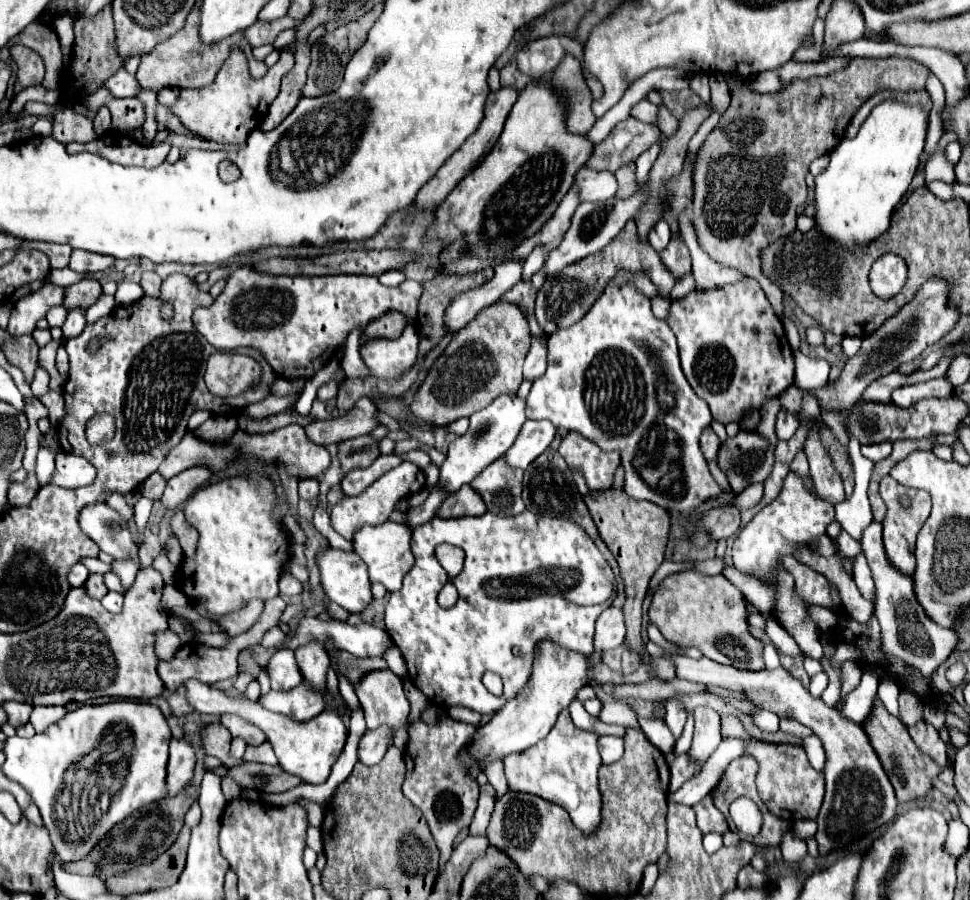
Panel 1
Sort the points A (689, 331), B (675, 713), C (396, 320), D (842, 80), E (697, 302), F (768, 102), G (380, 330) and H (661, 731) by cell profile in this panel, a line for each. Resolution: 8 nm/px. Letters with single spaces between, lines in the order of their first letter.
A E
B
C G
D F
H

